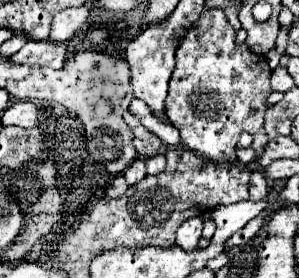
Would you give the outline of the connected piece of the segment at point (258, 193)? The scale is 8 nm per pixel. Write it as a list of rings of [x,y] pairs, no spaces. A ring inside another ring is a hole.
[[[252,171],[250,175],[250,199],[252,201],[260,201],[268,195],[268,183],[264,179],[264,175],[260,171]]]

